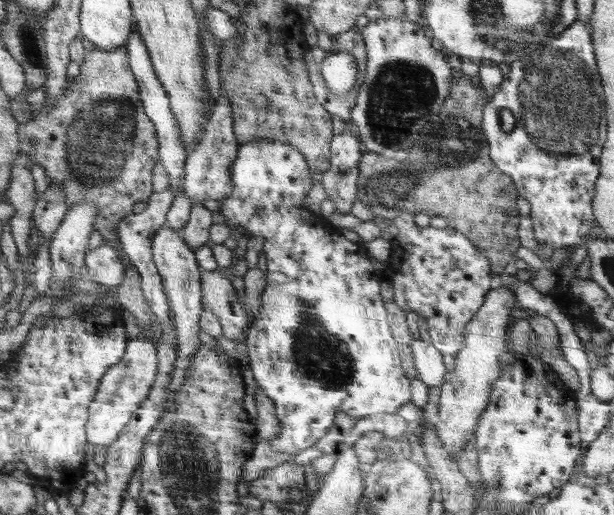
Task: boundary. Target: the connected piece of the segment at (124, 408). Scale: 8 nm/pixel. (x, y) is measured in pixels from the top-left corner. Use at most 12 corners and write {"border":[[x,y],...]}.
{"border":[[131,340],[88,409],[90,444],[106,446],[149,397],[155,343]]}

